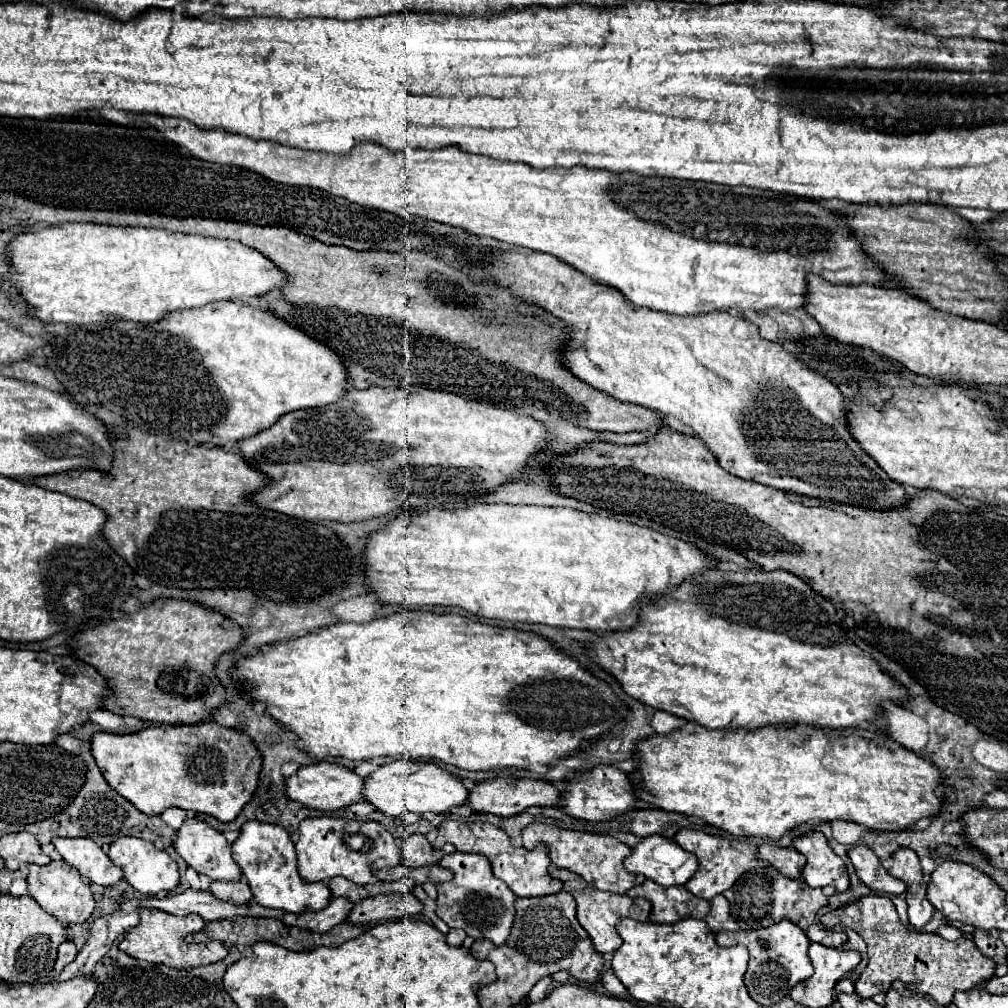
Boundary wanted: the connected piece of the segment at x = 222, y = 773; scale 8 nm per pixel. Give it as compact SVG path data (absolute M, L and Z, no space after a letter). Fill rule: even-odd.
M215 721L191 727L159 725L131 735L97 733L91 749L107 783L147 815L181 807L213 815L225 823L233 821L251 801L263 769L263 755L251 737ZM159 805L165 805L165 809L159 809Z

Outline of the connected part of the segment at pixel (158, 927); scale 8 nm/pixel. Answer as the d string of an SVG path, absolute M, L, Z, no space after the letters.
M141 909L139 911L139 925L125 933L123 941L119 943L119 949L135 959L143 959L149 963L165 963L165 965L171 965L177 969L199 967L199 965L209 965L209 963L221 961L227 955L227 949L219 941L193 943L193 945L183 943L185 935L203 929L203 925L205 925L205 921L201 917L195 917L195 915L177 917L171 913L163 913L159 909Z

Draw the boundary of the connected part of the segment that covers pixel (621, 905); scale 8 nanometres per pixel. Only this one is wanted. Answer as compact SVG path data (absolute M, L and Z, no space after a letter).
M553 867L551 869L551 877L557 877L563 881L565 891L569 891L575 901L577 901L577 921L581 923L581 927L591 935L593 945L599 953L613 953L621 947L621 937L615 929L615 925L619 923L619 919L631 917L631 919L639 919L639 921L647 921L649 913L651 913L651 905L643 899L631 899L627 895L615 895L615 893L607 893L607 891L599 891L593 885L587 885L579 875L567 871L567 869L559 869Z

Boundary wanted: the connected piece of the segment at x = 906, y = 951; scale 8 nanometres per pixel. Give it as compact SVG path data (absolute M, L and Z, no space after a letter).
M867 895L855 903L839 907L831 911L837 917L837 925L849 927L863 937L867 943L869 963L861 977L855 981L855 993L861 997L873 997L877 993L887 993L891 981L899 979L907 989L931 995L939 1005L949 1005L955 991L971 989L993 977L995 961L985 957L971 939L947 941L937 933L921 933L907 929L897 913L895 905L889 897L883 895Z

